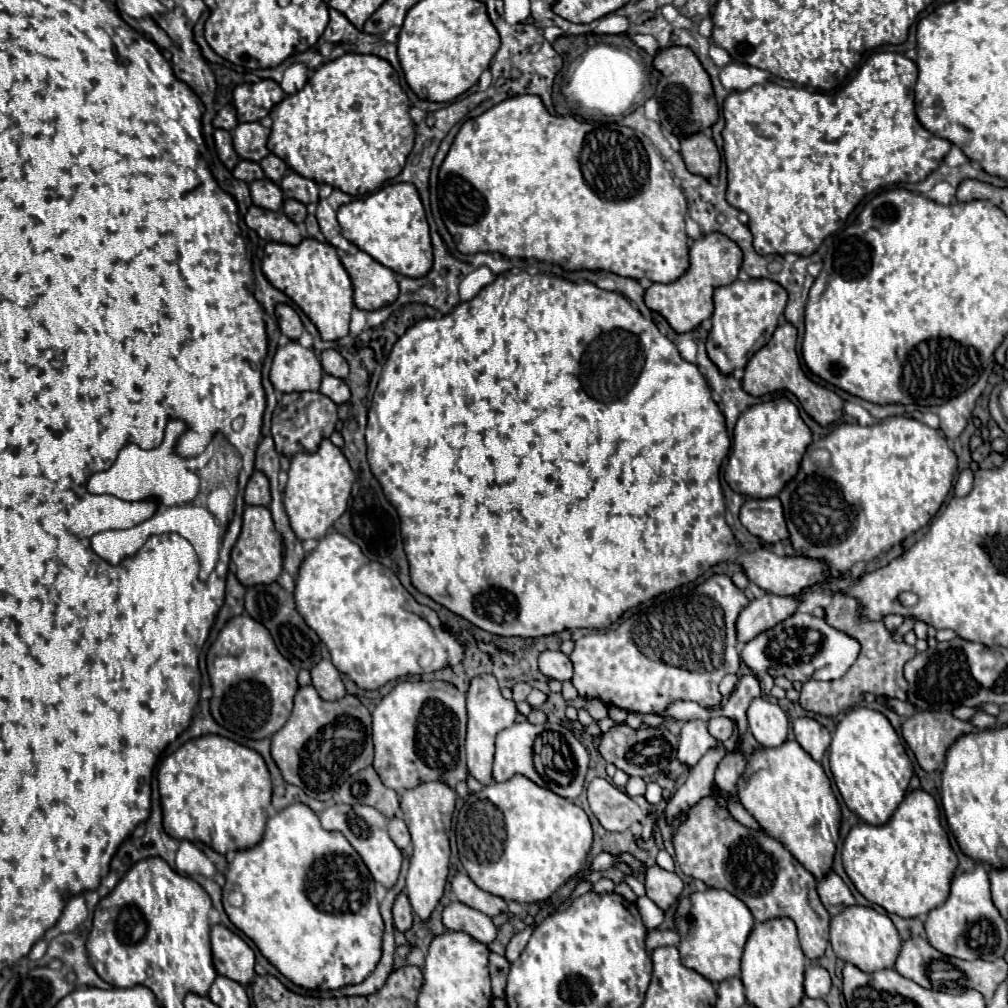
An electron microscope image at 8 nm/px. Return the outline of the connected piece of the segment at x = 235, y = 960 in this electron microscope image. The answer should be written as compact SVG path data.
M224 925L212 927L212 957L218 975L240 985L254 981L254 951Z

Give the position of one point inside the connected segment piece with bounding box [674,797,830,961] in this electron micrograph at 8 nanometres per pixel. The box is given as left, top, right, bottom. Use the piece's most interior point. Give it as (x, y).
(710, 845)

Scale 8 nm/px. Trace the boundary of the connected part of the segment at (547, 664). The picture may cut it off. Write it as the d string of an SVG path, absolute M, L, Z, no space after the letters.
M544 651L538 657L538 667L548 679L568 681L572 679L572 663L562 651Z

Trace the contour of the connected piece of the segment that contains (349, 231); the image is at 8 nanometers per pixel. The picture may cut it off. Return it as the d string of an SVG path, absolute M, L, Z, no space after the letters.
M412 183L386 185L364 199L342 205L338 211L338 223L342 235L350 243L398 275L418 279L432 269L430 227L420 195Z

